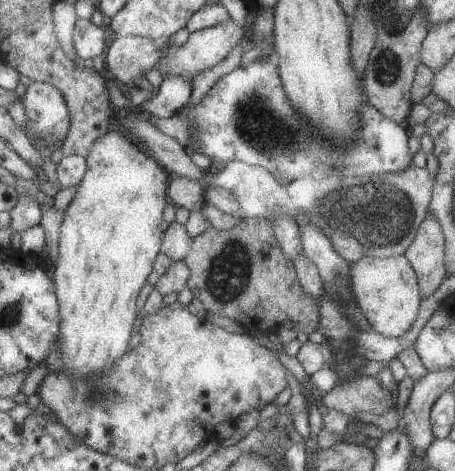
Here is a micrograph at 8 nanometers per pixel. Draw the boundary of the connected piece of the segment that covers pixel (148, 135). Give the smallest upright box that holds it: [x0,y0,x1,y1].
[122,113,438,263]

